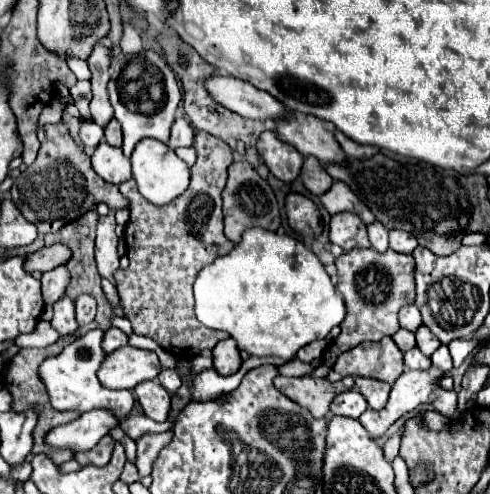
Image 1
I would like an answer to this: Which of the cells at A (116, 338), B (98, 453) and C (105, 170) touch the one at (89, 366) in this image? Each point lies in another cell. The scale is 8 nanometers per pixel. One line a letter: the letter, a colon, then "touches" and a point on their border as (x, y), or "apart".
A: touches (101, 344)
B: apart
C: apart

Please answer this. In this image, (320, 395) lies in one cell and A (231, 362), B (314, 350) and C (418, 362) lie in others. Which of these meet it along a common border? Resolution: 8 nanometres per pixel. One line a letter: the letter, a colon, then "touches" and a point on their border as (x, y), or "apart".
A: apart
B: apart
C: apart

